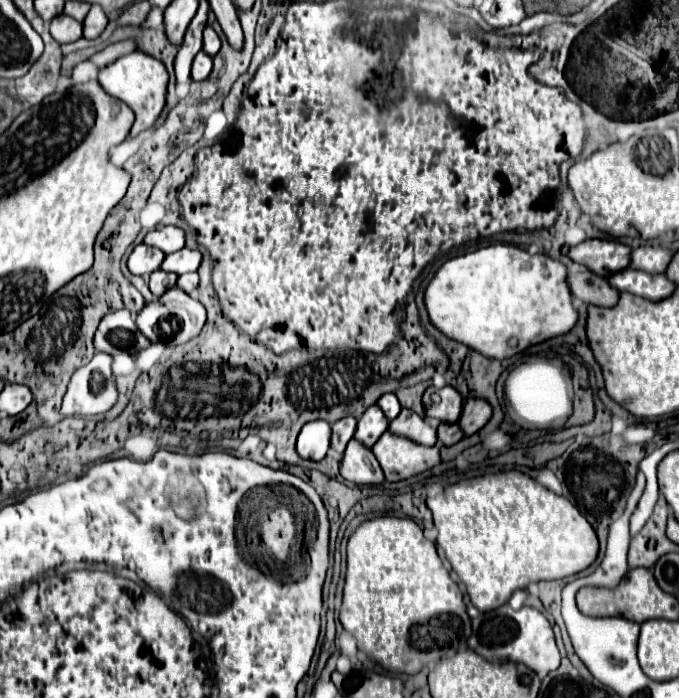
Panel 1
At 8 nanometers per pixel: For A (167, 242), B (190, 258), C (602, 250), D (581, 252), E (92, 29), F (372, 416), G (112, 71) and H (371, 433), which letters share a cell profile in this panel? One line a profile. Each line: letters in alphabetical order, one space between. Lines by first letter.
A
B
C D
E
F H
G

